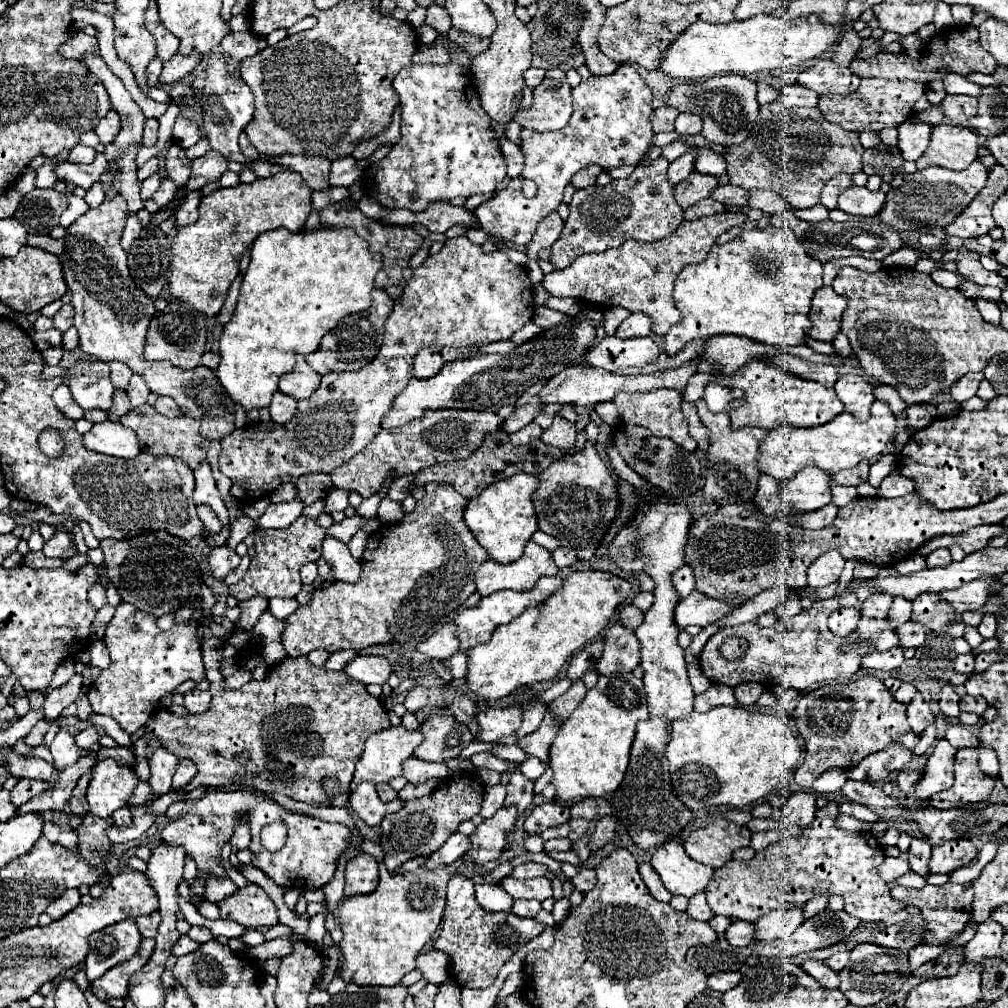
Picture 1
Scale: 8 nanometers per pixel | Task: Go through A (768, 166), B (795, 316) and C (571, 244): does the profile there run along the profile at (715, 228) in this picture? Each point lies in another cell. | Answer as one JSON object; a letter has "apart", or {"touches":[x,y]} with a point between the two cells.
{"A":"apart","B":{"touches":[674,285]},"C":{"touches":[620,245]}}

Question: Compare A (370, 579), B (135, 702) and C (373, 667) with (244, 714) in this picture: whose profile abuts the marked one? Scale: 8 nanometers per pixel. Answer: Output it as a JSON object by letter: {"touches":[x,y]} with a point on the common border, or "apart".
{"A":{"touches":[297,655]},"B":{"touches":[202,660]},"C":{"touches":[352,679]}}

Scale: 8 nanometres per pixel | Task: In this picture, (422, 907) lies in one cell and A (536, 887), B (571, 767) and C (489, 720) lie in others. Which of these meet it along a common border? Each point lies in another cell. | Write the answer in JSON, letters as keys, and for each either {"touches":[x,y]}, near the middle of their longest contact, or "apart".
{"A":"apart","B":"apart","C":"apart"}

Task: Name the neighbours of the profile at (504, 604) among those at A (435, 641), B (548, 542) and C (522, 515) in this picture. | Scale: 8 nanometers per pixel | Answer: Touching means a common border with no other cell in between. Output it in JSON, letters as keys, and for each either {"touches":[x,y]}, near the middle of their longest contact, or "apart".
{"A":{"touches":[457,633]},"B":"apart","C":"apart"}

